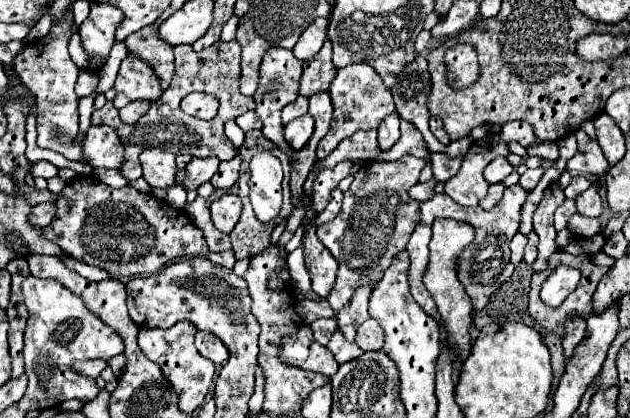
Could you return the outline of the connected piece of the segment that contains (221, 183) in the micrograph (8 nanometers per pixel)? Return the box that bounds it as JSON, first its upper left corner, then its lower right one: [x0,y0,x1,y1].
[210,153,242,189]

